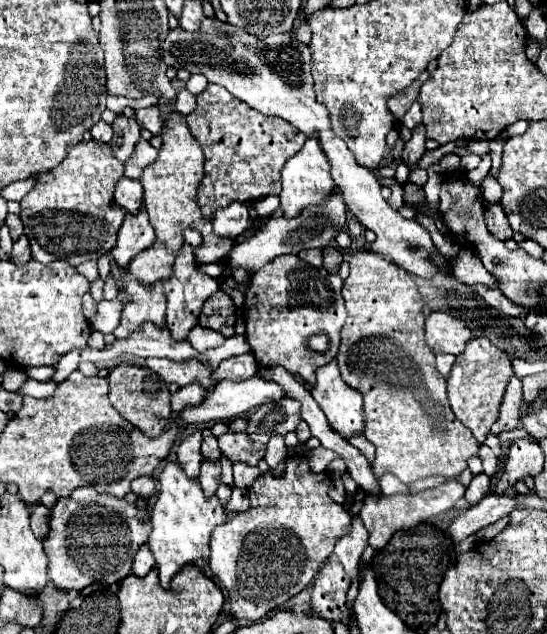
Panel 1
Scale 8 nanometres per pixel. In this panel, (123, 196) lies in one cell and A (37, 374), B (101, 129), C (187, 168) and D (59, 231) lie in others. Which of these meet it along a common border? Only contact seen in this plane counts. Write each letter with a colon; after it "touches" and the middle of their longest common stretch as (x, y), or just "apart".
A: apart
B: apart
C: touches (142, 192)
D: touches (114, 197)

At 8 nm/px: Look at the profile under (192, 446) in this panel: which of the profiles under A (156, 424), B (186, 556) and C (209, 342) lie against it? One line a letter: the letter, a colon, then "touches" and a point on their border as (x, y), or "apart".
A: apart
B: touches (184, 471)
C: apart

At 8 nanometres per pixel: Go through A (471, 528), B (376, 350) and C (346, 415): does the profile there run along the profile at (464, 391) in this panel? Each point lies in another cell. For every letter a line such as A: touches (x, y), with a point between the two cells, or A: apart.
A: apart
B: touches (457, 417)
C: apart

